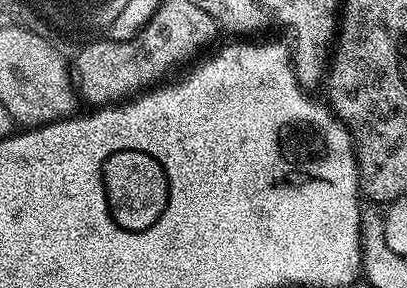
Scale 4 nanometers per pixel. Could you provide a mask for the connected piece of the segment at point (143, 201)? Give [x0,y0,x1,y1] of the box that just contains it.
[103,146,171,234]

